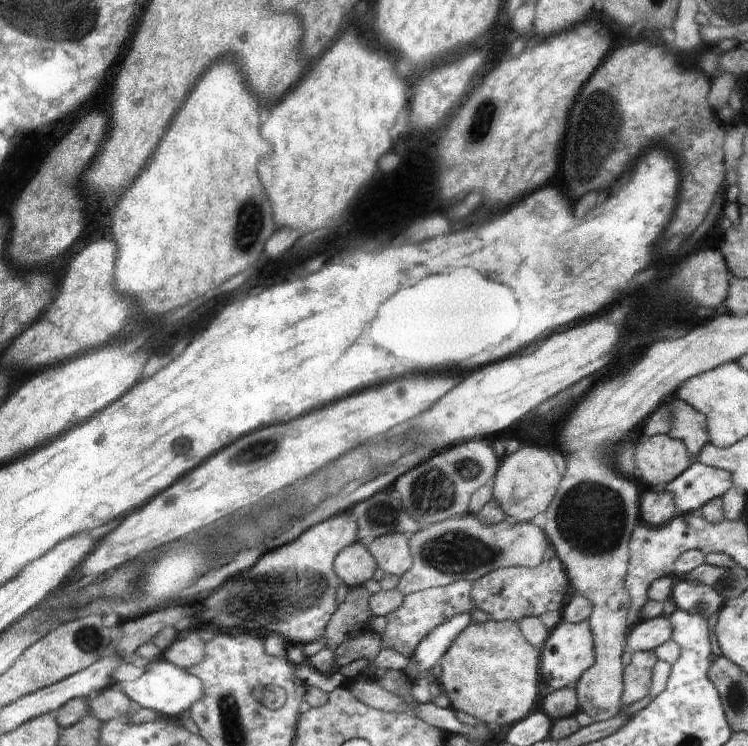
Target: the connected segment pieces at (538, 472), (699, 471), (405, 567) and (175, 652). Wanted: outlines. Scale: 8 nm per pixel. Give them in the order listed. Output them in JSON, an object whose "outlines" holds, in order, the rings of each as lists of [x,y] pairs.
{"outlines":[[[[524,446],[514,452],[506,454],[502,460],[501,468],[498,474],[494,476],[492,486],[493,500],[500,504],[502,512],[516,522],[530,522],[538,512],[549,510],[552,498],[556,498],[556,488],[560,482],[558,466],[552,460],[552,450],[549,446]]],[[[696,463],[662,489],[674,494],[676,513],[680,515],[693,514],[709,500],[724,495],[732,486],[732,473]]],[[[390,532],[365,543],[369,552],[377,558],[378,568],[385,574],[404,575],[413,566],[412,550],[406,532]]],[[[183,629],[170,647],[162,652],[161,658],[170,660],[180,668],[190,669],[204,660],[205,648],[206,643],[198,636],[198,632]]]]}

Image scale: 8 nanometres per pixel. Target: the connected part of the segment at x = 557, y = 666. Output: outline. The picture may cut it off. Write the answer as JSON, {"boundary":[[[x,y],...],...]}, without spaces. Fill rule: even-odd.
{"boundary":[[[562,620],[551,631],[542,646],[541,654],[541,675],[543,682],[548,684],[552,690],[570,687],[581,678],[584,670],[588,670],[596,660],[594,650],[594,639],[590,630],[589,621],[579,623],[566,623]]]}

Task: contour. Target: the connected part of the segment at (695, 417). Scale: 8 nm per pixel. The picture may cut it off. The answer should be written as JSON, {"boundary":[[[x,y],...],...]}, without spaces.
{"boundary":[[[682,400],[673,401],[668,408],[672,412],[673,424],[668,436],[685,441],[686,448],[696,459],[702,446],[709,442],[706,417]]]}

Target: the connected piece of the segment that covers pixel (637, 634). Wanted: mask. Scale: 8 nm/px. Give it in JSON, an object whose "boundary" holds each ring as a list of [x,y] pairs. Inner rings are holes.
{"boundary":[[[660,616],[642,620],[629,631],[628,642],[625,644],[626,650],[630,652],[654,651],[656,646],[670,640],[674,636],[673,632],[674,628],[668,617]]]}

